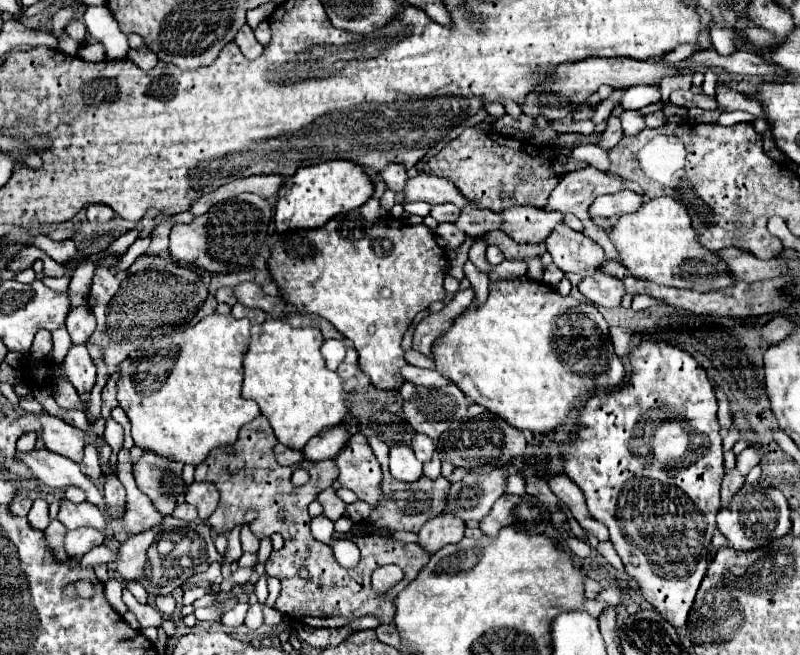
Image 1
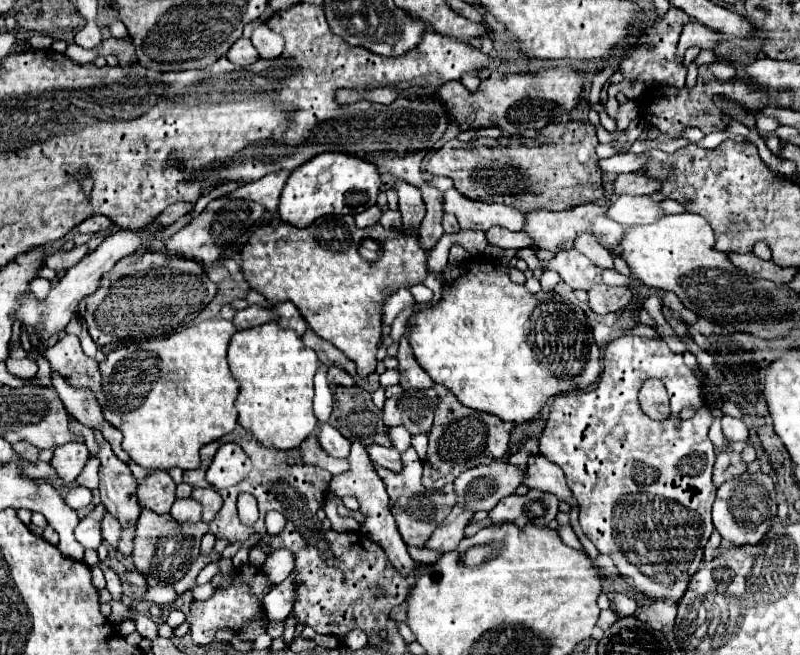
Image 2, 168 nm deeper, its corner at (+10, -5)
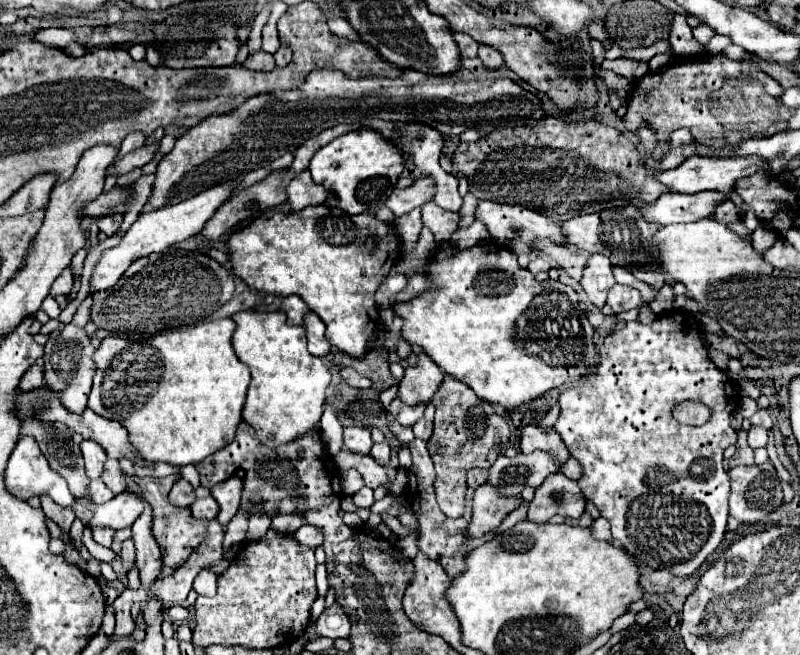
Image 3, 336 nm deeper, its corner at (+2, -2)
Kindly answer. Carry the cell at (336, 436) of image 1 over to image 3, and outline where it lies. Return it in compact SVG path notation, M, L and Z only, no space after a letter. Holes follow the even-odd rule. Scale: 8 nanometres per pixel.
M345 428L345 446L357 454L369 454L371 450L371 430L369 428Z

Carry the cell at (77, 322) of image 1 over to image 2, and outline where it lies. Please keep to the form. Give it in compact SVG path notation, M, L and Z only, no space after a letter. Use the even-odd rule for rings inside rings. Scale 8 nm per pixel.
M65 335L51 349L47 349L47 361L55 371L67 377L73 387L101 389L101 373L97 361L85 357L77 335Z

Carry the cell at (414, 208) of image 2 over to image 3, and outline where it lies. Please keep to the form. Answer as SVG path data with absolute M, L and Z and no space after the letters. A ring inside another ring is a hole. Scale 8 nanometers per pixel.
M429 202L421 208L423 224L433 232L437 242L447 242L451 234L459 228L459 214L439 208L435 202Z

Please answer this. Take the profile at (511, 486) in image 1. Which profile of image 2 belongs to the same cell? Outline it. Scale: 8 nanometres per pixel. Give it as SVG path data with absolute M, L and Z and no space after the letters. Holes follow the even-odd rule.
M533 457L529 461L529 473L523 479L523 485L529 489L539 489L545 493L553 493L557 499L567 503L571 509L577 507L577 499L565 483L565 475L559 465L547 461L545 457Z

